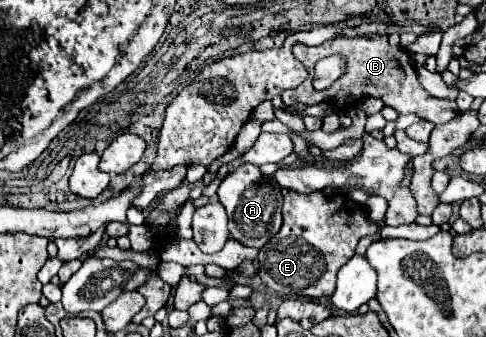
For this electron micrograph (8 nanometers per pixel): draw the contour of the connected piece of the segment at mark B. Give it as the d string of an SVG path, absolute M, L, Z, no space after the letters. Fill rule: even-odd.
M376 34L372 38L334 38L334 40L328 40L320 46L294 44L292 54L296 56L296 60L300 60L304 64L304 68L308 68L309 76L304 80L304 84L282 94L284 106L292 106L296 102L302 102L308 106L320 104L320 102L334 102L338 108L344 108L346 98L352 94L356 100L360 100L364 96L382 98L384 104L392 106L398 114L414 112L414 114L418 114L418 116L422 116L434 124L444 124L444 122L448 122L460 114L456 102L434 98L422 90L422 86L418 82L416 68L412 66L408 52L400 46L396 46L396 48L388 46L388 34ZM332 54L344 56L346 72L344 72L344 76L340 76L340 80L336 80L336 84L332 84L332 88L326 88L324 92L320 92L312 85L314 66L318 60L332 56Z

